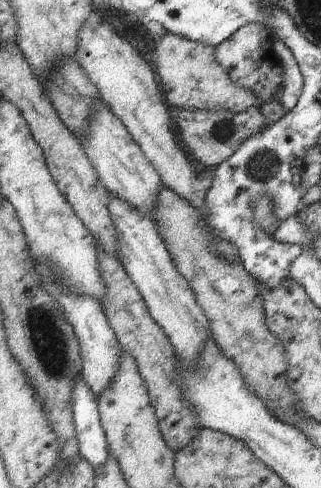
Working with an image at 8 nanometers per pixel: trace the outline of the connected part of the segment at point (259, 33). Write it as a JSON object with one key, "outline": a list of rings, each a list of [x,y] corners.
{"outline":[[[249,23],[229,35],[214,47],[217,62],[227,71],[229,78],[241,88],[250,90],[256,96],[255,106],[259,109],[276,96],[284,81],[284,67],[274,56],[270,30],[259,23]]]}

